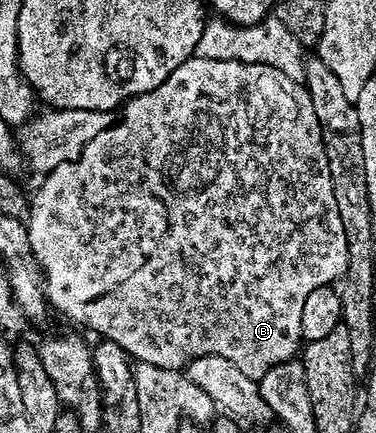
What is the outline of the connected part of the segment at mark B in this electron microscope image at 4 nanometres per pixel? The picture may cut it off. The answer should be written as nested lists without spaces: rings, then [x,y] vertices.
[[[192,57],[186,59],[157,89],[153,89],[144,95],[137,95],[122,104],[121,112],[123,116],[118,116],[117,121],[112,122],[109,129],[97,133],[89,145],[79,154],[79,158],[66,163],[57,165],[57,169],[46,172],[42,176],[43,184],[32,194],[29,199],[29,210],[25,215],[25,224],[27,226],[29,245],[32,246],[33,258],[42,272],[43,290],[46,294],[48,304],[55,307],[67,319],[72,319],[75,323],[80,323],[83,327],[88,327],[91,331],[96,331],[96,336],[113,341],[125,349],[132,360],[149,362],[150,365],[161,366],[166,370],[175,368],[186,368],[188,363],[193,362],[197,357],[206,355],[216,355],[225,357],[225,361],[233,361],[241,373],[245,373],[250,379],[258,380],[273,365],[286,363],[287,360],[296,358],[297,352],[301,347],[303,334],[301,333],[301,308],[305,305],[305,297],[313,293],[313,289],[334,284],[342,280],[343,275],[347,272],[347,250],[345,249],[345,233],[341,229],[341,217],[337,214],[337,200],[333,198],[333,181],[329,177],[329,165],[325,157],[325,145],[321,137],[321,125],[317,121],[317,113],[313,113],[313,101],[309,97],[306,87],[302,82],[295,82],[281,73],[280,69],[275,69],[270,65],[263,64],[245,64],[235,60],[205,60]]]

